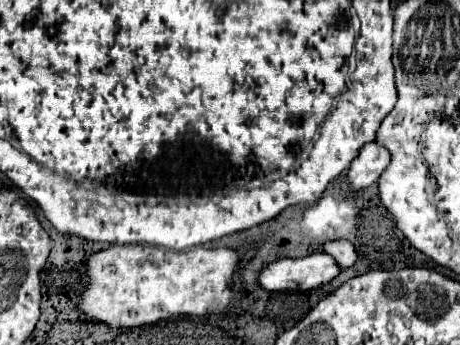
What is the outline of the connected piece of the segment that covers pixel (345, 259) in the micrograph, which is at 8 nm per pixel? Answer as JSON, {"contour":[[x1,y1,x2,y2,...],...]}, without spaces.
{"contour":[[339,239,337,241,327,241,327,243,323,243,323,251,327,255,331,255,339,263,341,269,351,267,357,259,357,253,355,253,355,249,349,241,339,241]]}

